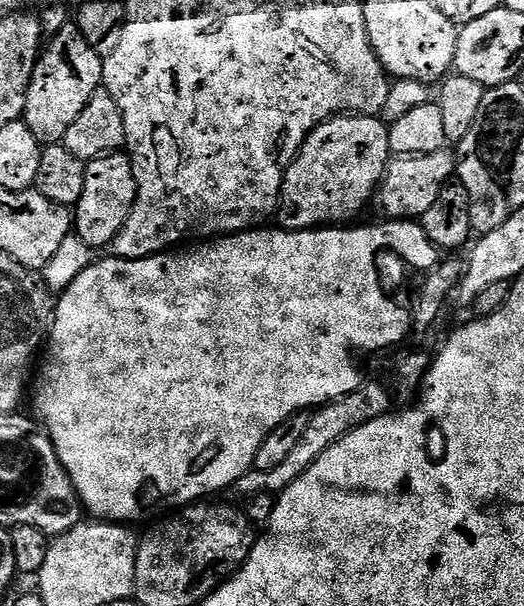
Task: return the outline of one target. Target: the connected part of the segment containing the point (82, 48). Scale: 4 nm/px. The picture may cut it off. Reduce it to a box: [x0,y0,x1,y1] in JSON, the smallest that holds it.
[26,24,103,146]

